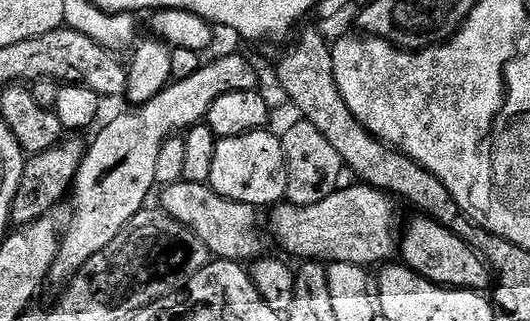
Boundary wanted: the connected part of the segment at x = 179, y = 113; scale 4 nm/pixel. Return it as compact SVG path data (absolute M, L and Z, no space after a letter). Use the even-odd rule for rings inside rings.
M233 53L230 57L221 57L218 61L202 64L191 79L173 81L166 85L155 99L146 105L130 108L130 113L121 113L114 121L102 124L96 130L97 138L88 142L85 158L73 180L73 218L69 226L61 233L61 246L51 270L52 280L65 283L79 272L135 215L146 208L149 192L155 189L155 162L159 160L159 151L163 143L178 131L188 131L192 125L200 125L209 116L211 103L219 95L231 91L251 91L257 89L257 73L245 57Z

